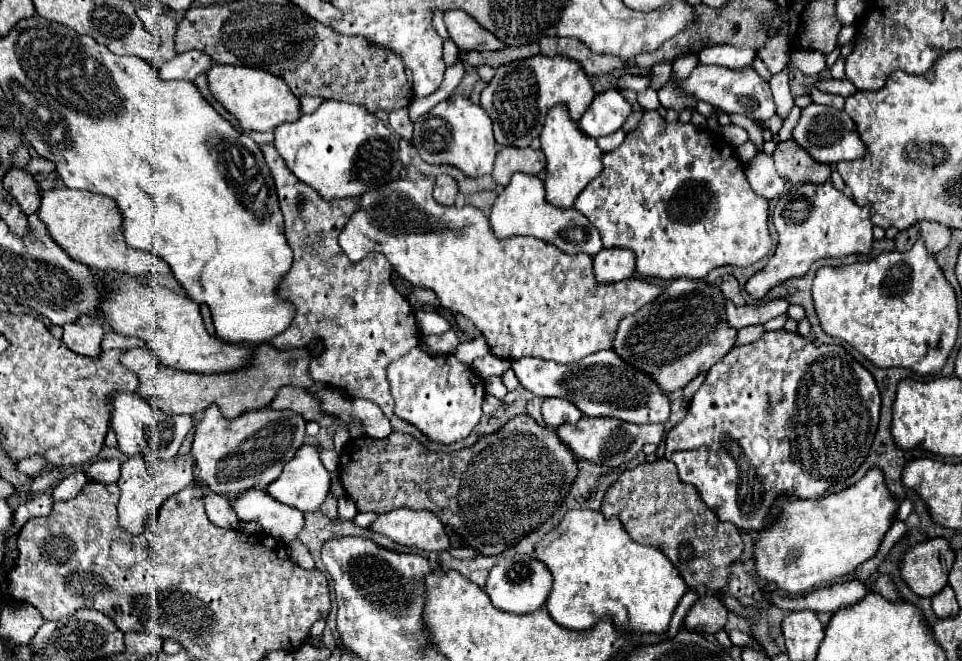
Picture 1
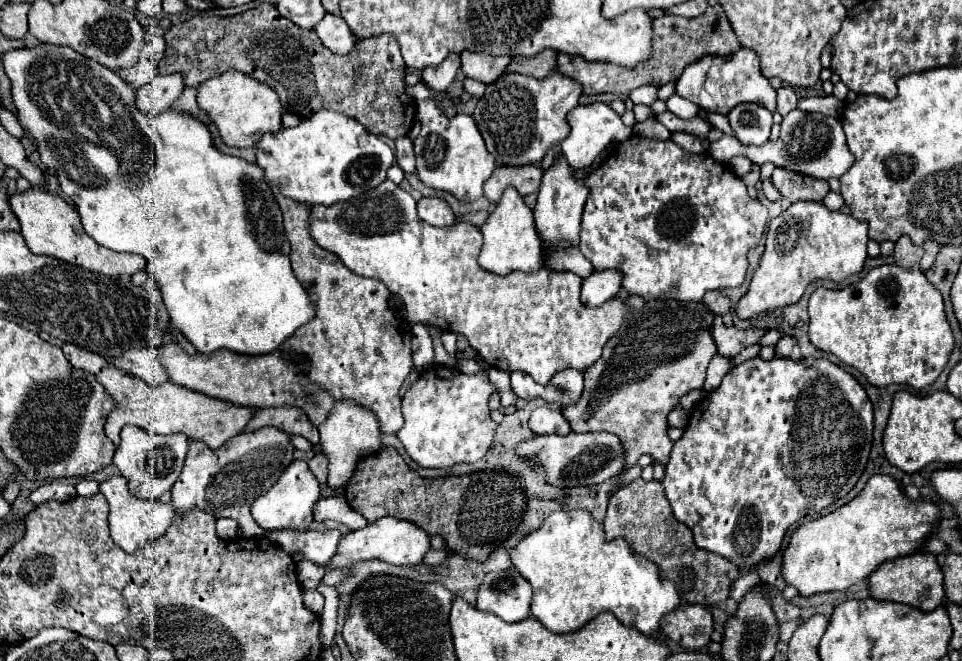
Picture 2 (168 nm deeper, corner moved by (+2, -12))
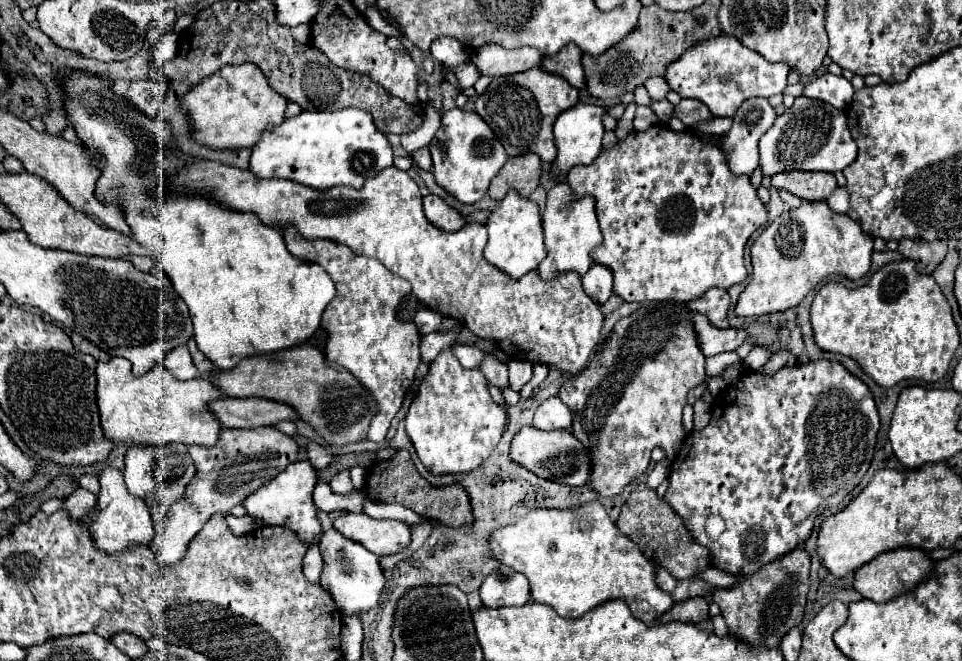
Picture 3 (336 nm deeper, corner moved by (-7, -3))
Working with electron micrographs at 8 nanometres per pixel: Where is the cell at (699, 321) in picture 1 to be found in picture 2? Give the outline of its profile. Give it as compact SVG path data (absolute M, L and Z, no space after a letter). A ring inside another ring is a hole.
M646 302L640 310L634 310L628 320L620 326L620 332L608 340L604 352L592 368L584 370L584 378L588 388L584 388L584 396L572 408L562 408L564 418L570 420L574 432L614 432L624 448L624 470L634 466L642 454L652 456L654 462L666 466L670 458L670 450L674 442L668 438L668 414L678 404L680 396L702 388L708 362L716 354L716 344L710 336L714 314L702 302Z

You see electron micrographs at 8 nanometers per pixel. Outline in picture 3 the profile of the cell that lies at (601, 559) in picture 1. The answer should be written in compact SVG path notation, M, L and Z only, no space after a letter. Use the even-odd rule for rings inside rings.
M589 501L575 509L533 509L521 521L497 529L489 543L493 555L503 565L521 571L529 579L533 601L551 605L561 617L575 619L609 599L623 599L637 619L643 623L655 623L675 603L671 593L657 585L655 565L641 555L639 547L627 535L617 531L617 525L609 519L599 501Z

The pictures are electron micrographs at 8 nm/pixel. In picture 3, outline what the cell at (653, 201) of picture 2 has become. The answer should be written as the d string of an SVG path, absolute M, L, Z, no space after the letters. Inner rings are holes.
M657 123L657 125L649 127L647 131L631 131L627 135L627 139L619 141L613 149L601 151L601 155L591 165L577 165L577 167L573 167L567 173L567 181L569 181L575 197L583 197L583 195L593 195L595 197L595 211L597 211L601 233L603 233L603 243L601 243L601 247L597 247L593 251L591 257L593 257L595 263L607 265L613 271L613 277L615 277L613 291L617 295L621 295L625 301L665 301L665 299L689 301L689 299L701 297L711 287L729 289L731 285L741 283L747 277L747 269L745 269L745 261L743 261L745 243L759 227L767 225L767 221L769 221L769 209L759 199L755 187L751 185L749 175L735 175L729 169L725 153L719 151L719 147L699 141L689 131L673 131L667 125L663 125L663 123Z

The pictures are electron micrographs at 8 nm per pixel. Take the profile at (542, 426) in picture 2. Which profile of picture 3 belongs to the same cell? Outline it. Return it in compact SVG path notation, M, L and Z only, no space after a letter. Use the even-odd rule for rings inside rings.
M559 397L545 399L537 407L535 419L533 419L533 427L545 429L545 431L551 431L551 429L571 429L571 423L573 423L573 413Z

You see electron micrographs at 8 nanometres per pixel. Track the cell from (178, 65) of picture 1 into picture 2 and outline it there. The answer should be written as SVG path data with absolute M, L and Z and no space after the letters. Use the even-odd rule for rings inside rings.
M156 74L154 80L146 86L136 88L136 106L142 108L148 116L158 116L160 112L166 112L174 100L184 90L184 80L180 74L168 74L160 76Z

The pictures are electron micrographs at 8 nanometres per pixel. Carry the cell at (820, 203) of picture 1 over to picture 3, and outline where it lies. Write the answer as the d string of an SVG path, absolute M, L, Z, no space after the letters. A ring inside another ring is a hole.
M803 201L801 207L785 211L767 225L753 243L753 277L739 295L735 313L765 315L791 309L831 273L859 279L869 271L871 253L873 235L865 233L859 221L845 213L831 211L825 201Z

